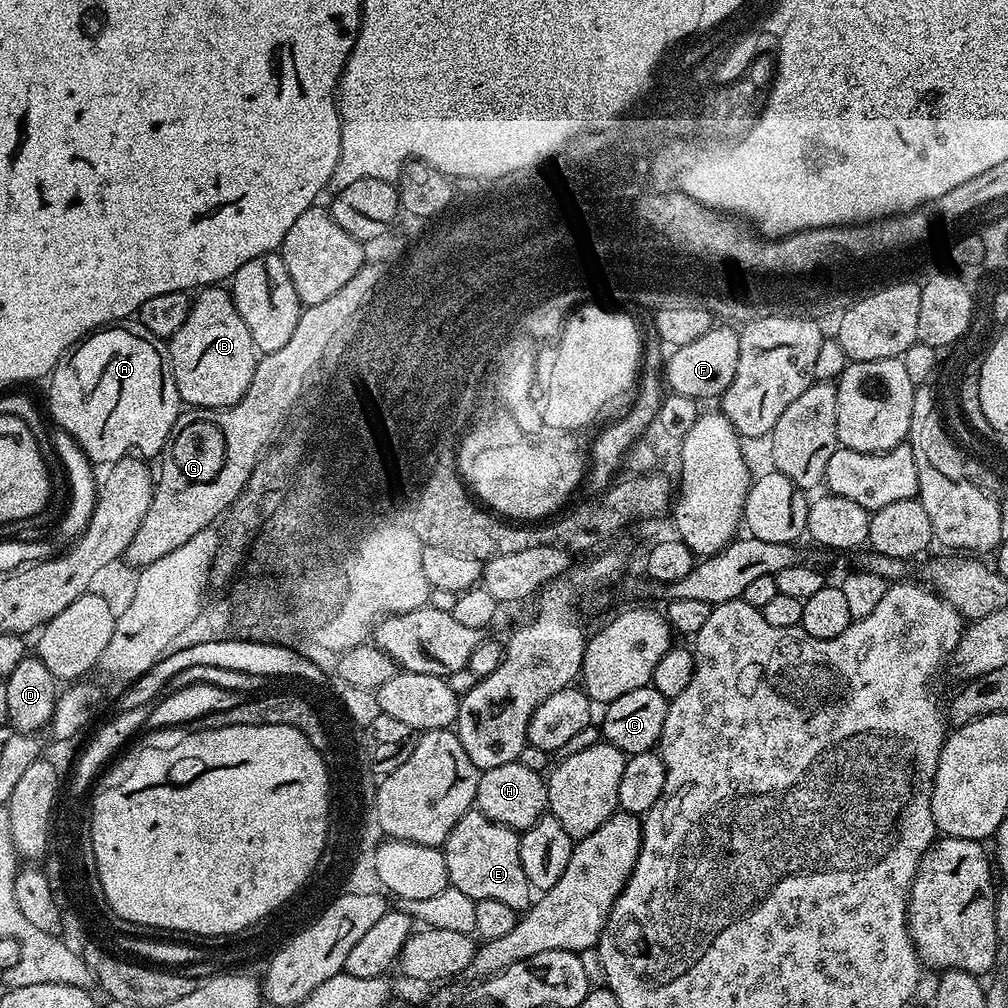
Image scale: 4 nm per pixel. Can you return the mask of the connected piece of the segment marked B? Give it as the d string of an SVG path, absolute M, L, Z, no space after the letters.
M209 286L199 289L190 306L190 314L186 314L186 322L182 322L181 328L170 337L167 345L178 394L185 405L194 408L228 408L238 403L242 394L246 394L250 378L254 378L258 359L254 338L250 338L250 330L246 330L246 322L242 322L242 314L238 314L227 287Z

